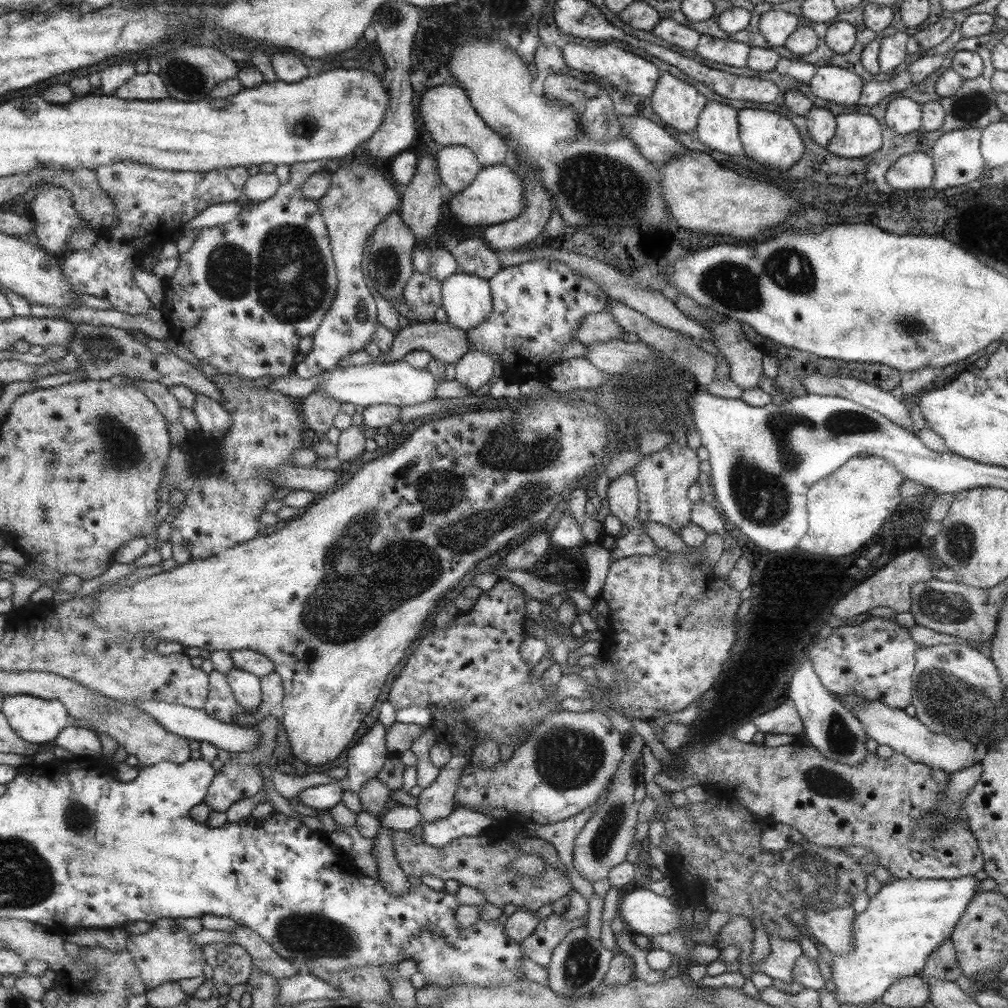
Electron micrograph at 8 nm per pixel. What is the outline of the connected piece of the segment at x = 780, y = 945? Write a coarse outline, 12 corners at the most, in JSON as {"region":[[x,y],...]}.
{"region":[[769,934],[771,952],[752,962],[784,983],[793,982],[794,962],[803,954],[800,944]]}

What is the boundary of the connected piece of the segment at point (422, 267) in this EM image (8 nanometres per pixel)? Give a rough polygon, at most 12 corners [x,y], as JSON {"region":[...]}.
{"region":[[435,244],[417,245],[416,272],[439,281],[461,272],[457,257]]}

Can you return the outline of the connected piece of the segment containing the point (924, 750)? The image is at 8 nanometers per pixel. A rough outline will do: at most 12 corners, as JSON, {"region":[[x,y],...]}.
{"region":[[880,701],[853,715],[895,753],[946,774],[976,763],[977,747],[931,732]]}

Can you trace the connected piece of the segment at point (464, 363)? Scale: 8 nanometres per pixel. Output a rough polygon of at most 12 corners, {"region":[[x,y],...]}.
{"region":[[470,348],[455,379],[476,391],[494,374],[489,354]]}

